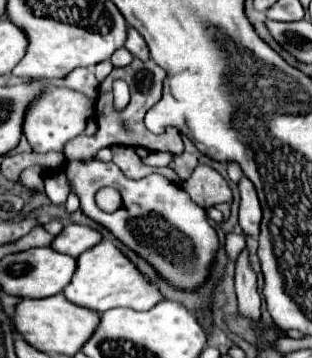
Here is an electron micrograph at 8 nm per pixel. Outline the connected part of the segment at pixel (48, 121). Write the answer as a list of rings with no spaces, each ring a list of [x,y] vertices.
[[[49,87],[35,103],[33,107],[29,107],[27,115],[25,115],[25,137],[31,143],[33,151],[37,153],[47,153],[47,151],[59,151],[63,153],[63,147],[67,141],[71,141],[73,137],[81,135],[85,131],[87,119],[93,115],[95,111],[95,101],[71,91],[71,89],[59,89],[59,87]]]

